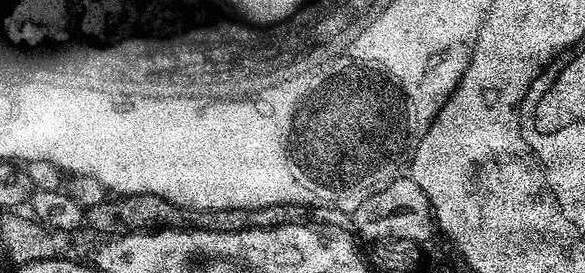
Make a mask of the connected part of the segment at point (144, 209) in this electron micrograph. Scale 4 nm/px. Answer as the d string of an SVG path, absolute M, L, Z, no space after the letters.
M121 195L108 197L105 203L100 203L96 208L91 208L88 215L89 226L96 231L101 231L101 236L115 237L118 235L130 235L138 231L179 231L192 228L198 231L249 231L250 229L270 229L271 227L285 227L286 225L308 225L313 222L313 212L303 207L301 203L279 203L278 205L266 205L255 207L253 211L247 209L230 209L229 211L193 211L187 207L179 207L178 204L164 199L161 195Z

